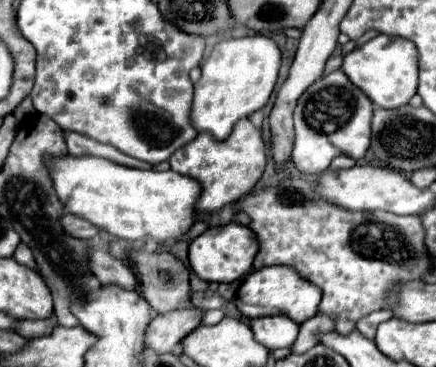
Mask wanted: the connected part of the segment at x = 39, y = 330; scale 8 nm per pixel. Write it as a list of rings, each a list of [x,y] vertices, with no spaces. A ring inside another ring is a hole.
[[[55,314],[51,318],[47,318],[47,322],[43,322],[43,320],[20,320],[17,322],[17,332],[25,338],[39,338],[43,334],[49,334],[55,324],[57,324]]]

